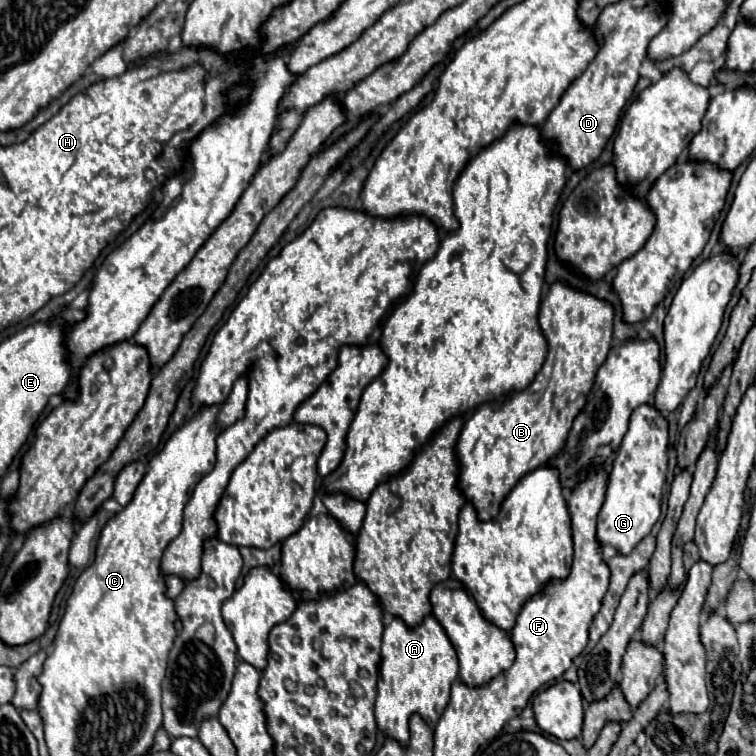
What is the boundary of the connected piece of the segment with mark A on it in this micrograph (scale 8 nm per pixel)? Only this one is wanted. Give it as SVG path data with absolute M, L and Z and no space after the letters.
M432 614L414 628L408 628L400 618L392 618L384 628L380 674L384 680L380 684L384 686L380 686L374 706L378 728L386 732L386 736L406 744L410 736L408 718L414 712L430 722L442 716L450 700L450 686L458 678L458 656L444 628Z

